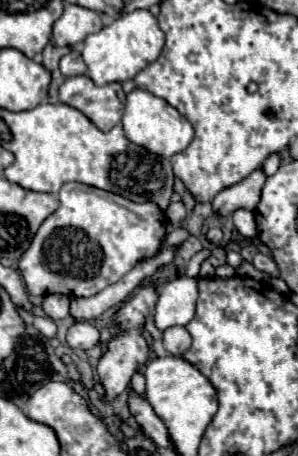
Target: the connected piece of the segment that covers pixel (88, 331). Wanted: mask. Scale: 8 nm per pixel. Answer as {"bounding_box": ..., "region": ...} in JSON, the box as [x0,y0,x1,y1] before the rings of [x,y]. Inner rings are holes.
{"bounding_box":[66,322,100,350],"region":[[[76,322],[66,334],[66,342],[74,350],[90,350],[98,346],[100,332],[90,322]]]}

